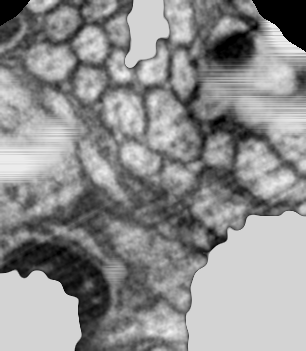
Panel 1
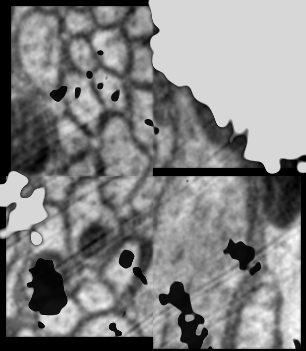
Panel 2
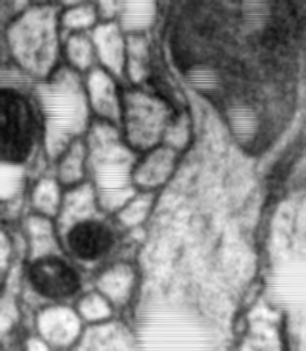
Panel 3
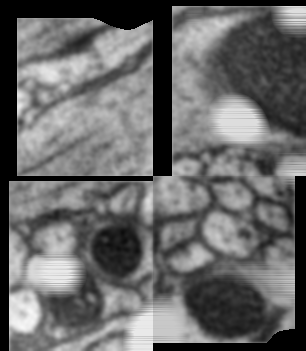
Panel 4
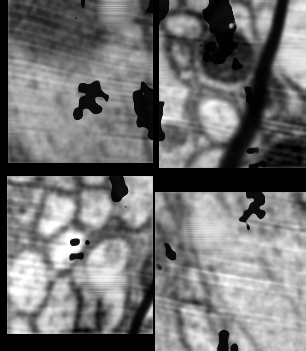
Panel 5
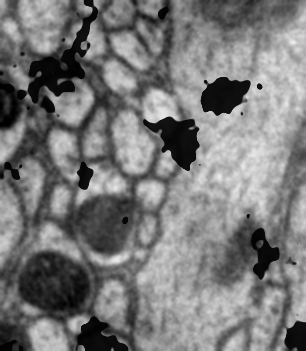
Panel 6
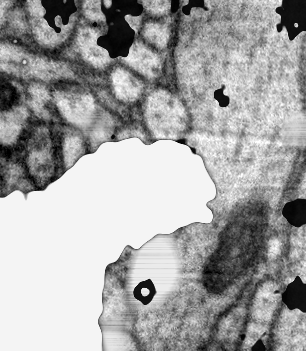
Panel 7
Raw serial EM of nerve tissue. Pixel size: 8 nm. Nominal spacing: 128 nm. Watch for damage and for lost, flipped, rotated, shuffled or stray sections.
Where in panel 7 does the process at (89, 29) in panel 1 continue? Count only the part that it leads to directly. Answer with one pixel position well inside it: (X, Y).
(138, 56)

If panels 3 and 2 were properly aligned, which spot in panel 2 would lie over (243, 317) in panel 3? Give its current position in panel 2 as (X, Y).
(234, 313)

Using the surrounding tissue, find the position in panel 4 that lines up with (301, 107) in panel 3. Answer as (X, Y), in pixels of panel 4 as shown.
(208, 29)

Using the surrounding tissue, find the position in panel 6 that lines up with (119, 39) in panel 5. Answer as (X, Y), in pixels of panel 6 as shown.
(190, 46)

